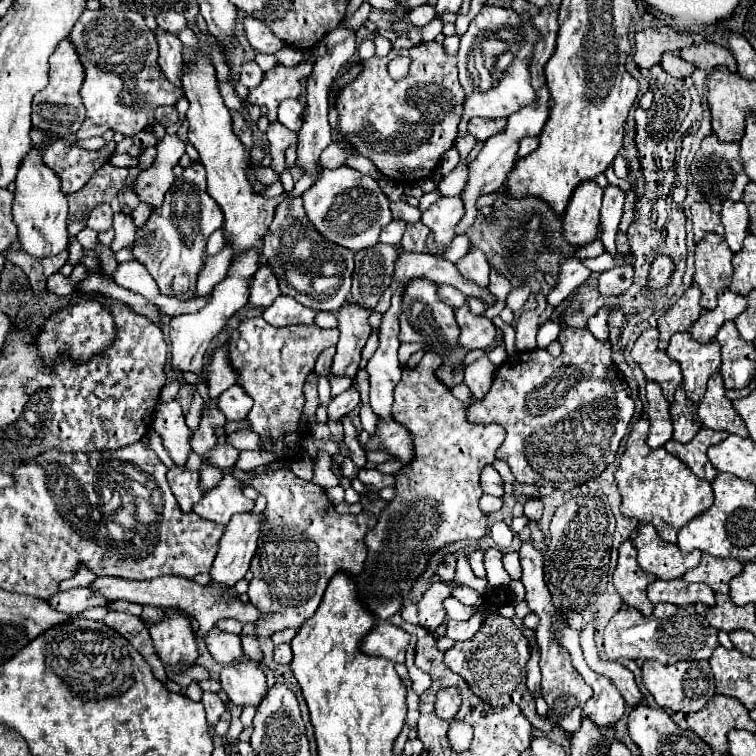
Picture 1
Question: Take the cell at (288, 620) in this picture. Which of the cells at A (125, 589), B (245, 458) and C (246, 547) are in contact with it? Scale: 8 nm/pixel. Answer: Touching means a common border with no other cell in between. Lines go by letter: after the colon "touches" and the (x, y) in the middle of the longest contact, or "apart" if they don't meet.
A: touches (257, 609)
B: touches (259, 466)
C: touches (259, 539)

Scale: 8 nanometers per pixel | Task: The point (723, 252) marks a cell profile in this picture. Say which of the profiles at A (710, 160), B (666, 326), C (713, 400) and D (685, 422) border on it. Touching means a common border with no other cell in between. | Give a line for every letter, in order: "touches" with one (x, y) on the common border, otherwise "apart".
A: apart
B: touches (701, 294)
C: apart
D: apart

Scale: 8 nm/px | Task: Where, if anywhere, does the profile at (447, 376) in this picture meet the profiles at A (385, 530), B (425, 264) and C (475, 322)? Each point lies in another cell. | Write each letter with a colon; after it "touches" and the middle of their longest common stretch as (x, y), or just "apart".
A: touches (439, 367)
B: touches (423, 277)
C: touches (459, 332)

